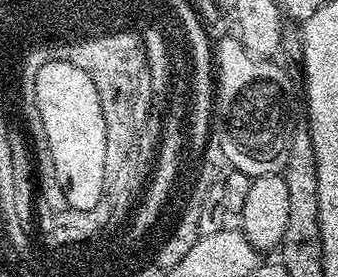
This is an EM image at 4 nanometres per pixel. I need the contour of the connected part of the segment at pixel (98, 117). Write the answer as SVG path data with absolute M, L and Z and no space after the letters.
M68 62L46 63L38 78L38 99L42 106L50 143L54 149L55 162L58 164L58 169L53 174L61 197L66 198L68 204L76 210L96 208L96 204L99 204L103 198L102 190L106 186L104 176L107 174L107 161L104 158L106 151L104 112L100 104L100 96L96 92L96 82L93 82L88 75L79 73L78 69Z

